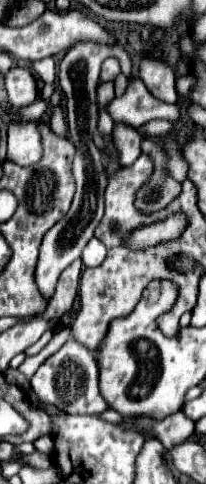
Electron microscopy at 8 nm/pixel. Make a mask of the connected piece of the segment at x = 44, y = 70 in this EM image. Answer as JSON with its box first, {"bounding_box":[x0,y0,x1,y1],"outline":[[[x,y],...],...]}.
{"bounding_box":[32,57,56,83],"outline":[[[48,57],[46,61],[34,61],[32,67],[44,83],[54,83],[56,81],[56,65],[54,65],[52,57]]]}

